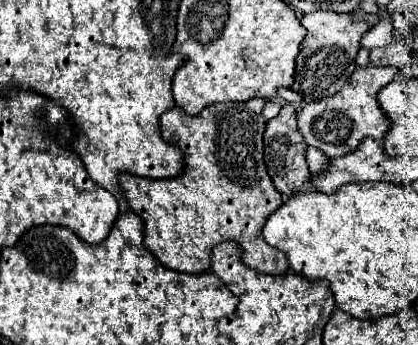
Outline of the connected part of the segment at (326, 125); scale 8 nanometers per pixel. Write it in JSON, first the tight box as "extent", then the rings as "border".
{"extent":[298,67,398,159],"border":[[[358,67],[350,81],[334,97],[322,99],[318,103],[308,103],[298,113],[298,129],[306,145],[312,145],[324,151],[328,157],[336,159],[352,153],[364,137],[372,137],[380,143],[388,133],[390,121],[378,103],[378,91],[388,85],[396,73],[398,71],[394,67]]]}

